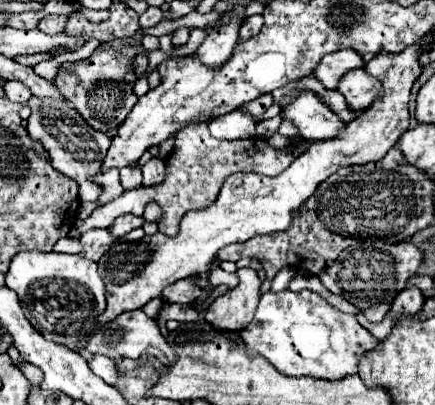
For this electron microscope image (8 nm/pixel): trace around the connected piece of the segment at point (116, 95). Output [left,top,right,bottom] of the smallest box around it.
[53,42,139,138]

